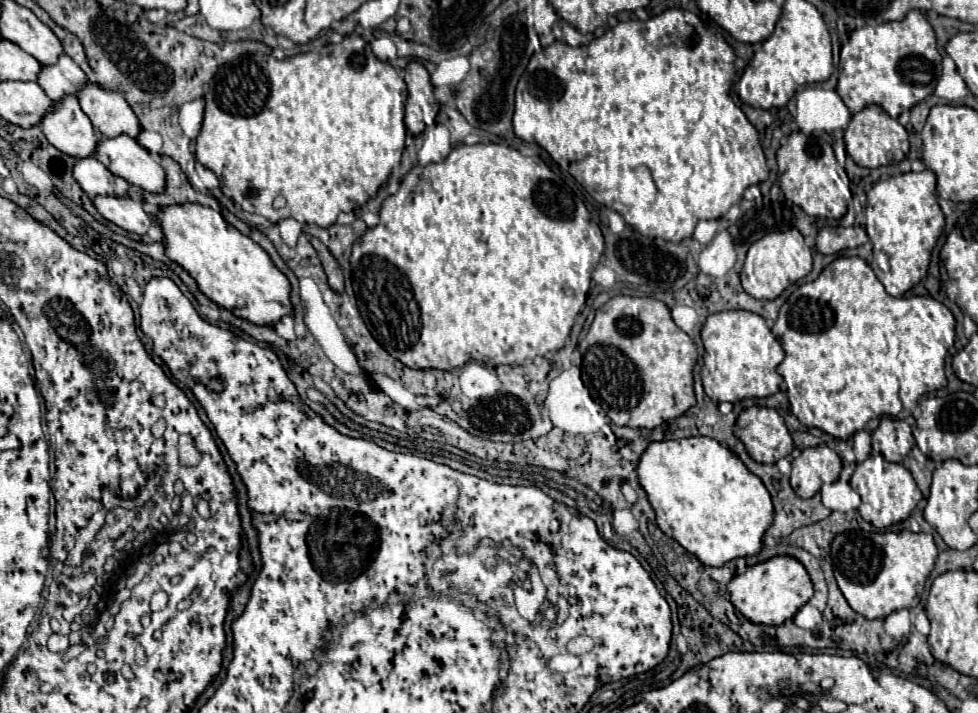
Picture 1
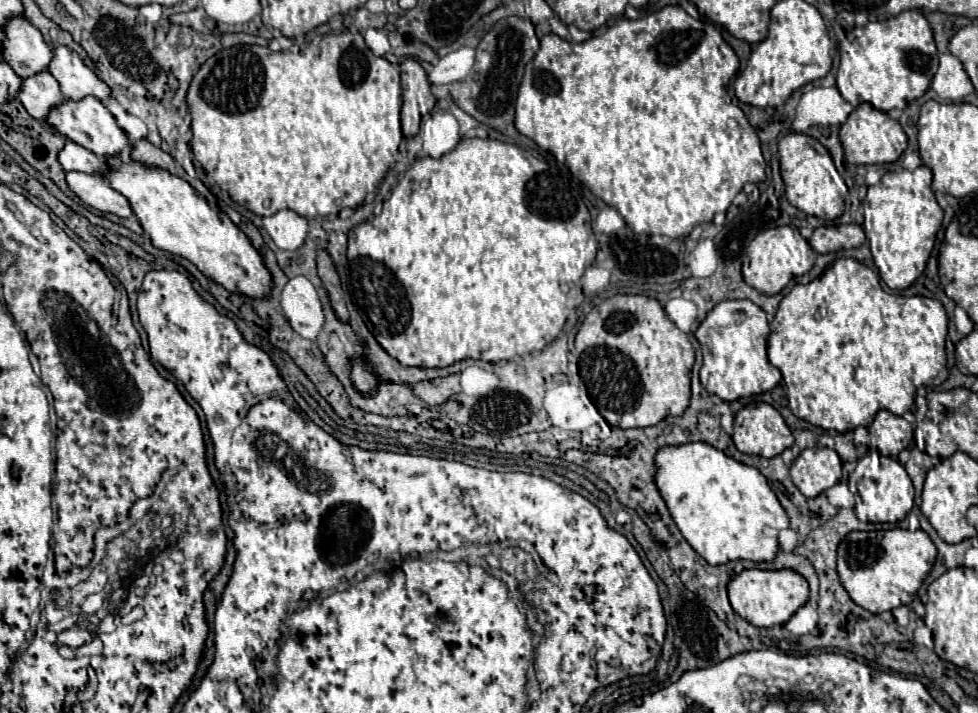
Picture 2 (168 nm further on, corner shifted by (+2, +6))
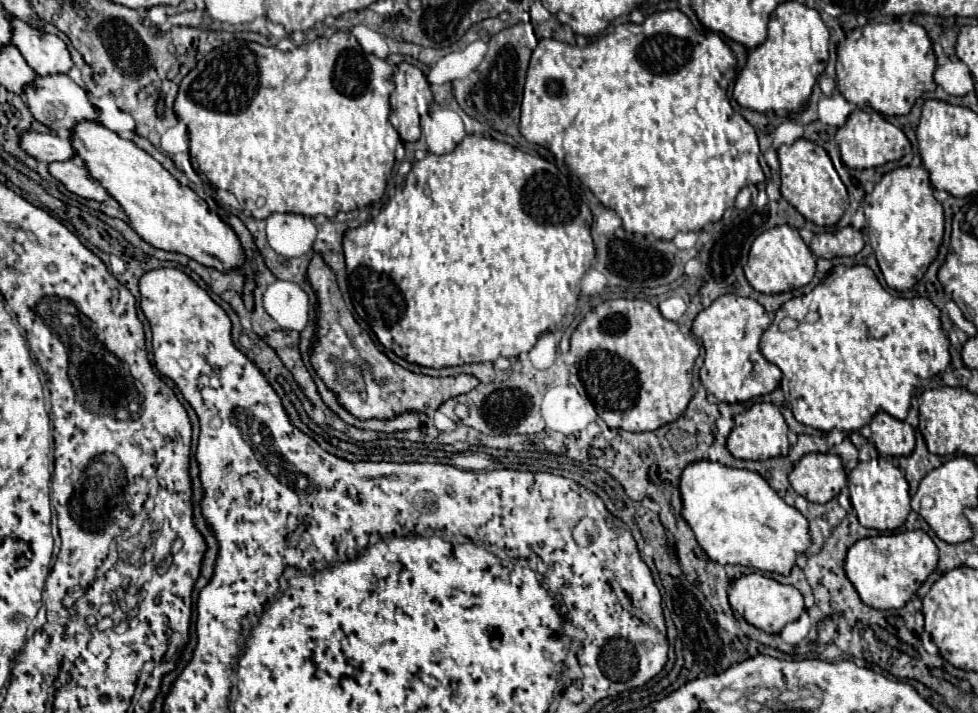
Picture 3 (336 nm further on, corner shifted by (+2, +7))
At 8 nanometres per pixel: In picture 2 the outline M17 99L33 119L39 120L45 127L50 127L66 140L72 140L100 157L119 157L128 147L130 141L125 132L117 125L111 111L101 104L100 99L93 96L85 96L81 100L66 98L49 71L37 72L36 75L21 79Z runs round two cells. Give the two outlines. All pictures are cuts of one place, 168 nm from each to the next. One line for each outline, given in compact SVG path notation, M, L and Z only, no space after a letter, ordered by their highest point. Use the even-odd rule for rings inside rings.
M49 71L37 72L36 75L21 79L20 92L17 99L25 106L26 112L48 127L46 116L50 110L58 106L66 96L63 95L57 80Z
M85 96L81 100L66 98L64 102L50 110L46 116L46 123L50 129L64 136L66 140L72 140L100 157L119 157L130 141L117 125L111 111L101 103L100 99L93 96Z

